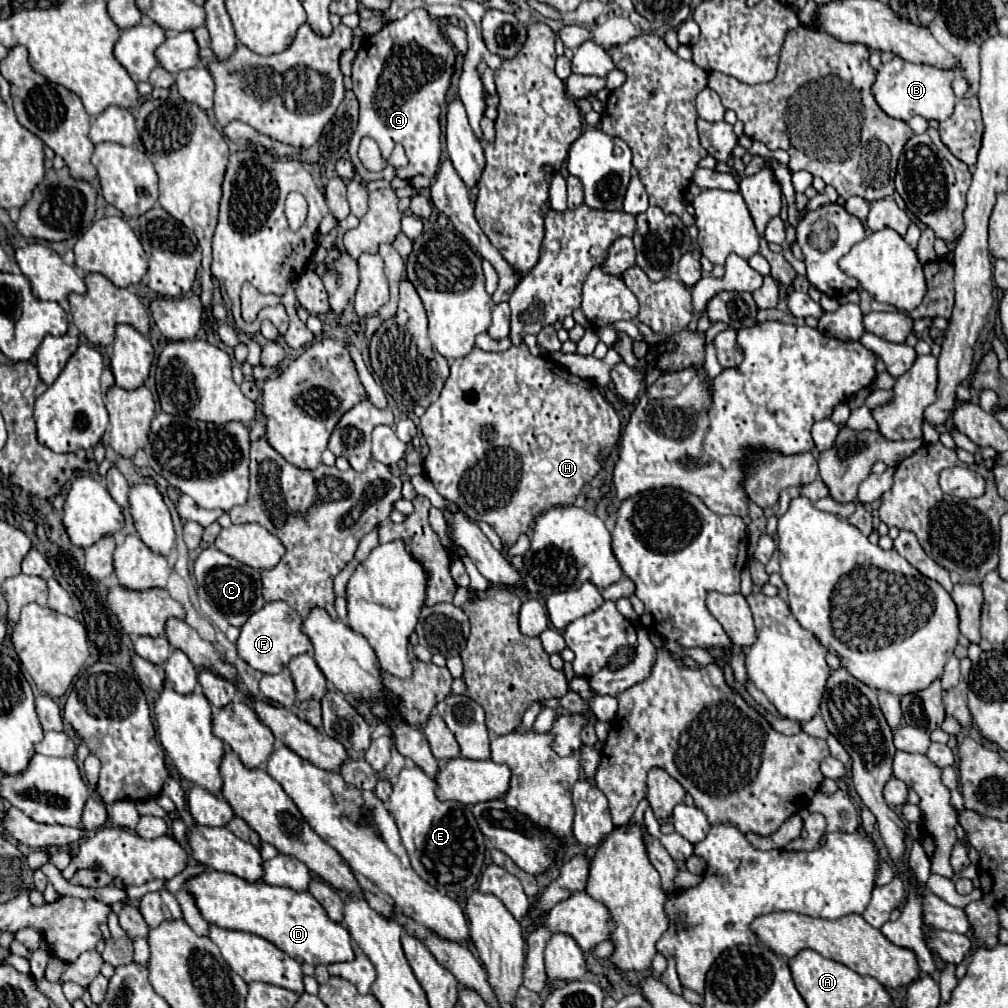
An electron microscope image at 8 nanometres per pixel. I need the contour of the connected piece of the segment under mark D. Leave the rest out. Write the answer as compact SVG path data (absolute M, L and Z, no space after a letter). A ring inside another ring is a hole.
M208 870L188 878L186 888L192 892L196 908L208 924L262 936L300 964L328 966L332 962L346 962L354 958L348 930L332 922L310 892L294 892L290 888L270 886L264 882L248 884L234 874L218 870Z

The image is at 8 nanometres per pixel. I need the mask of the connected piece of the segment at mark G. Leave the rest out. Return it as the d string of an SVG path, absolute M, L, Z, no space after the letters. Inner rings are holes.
M412 10L408 12L402 20L394 20L390 24L386 24L378 34L364 38L354 62L352 62L352 82L354 82L354 94L360 102L360 116L358 116L358 126L356 132L350 140L350 160L356 168L356 172L362 176L364 184L372 182L372 180L392 180L394 176L398 178L414 178L418 174L424 174L428 178L434 178L434 174L438 172L440 166L440 110L442 104L446 100L446 90L450 84L450 76L452 76L452 68L454 68L454 50L452 44L440 36L440 24L428 16L426 10ZM362 136L370 136L378 142L382 156L388 158L394 150L396 144L402 144L408 156L408 166L406 168L394 168L388 166L382 172L368 172L364 170L364 166L360 164L356 150L360 144Z

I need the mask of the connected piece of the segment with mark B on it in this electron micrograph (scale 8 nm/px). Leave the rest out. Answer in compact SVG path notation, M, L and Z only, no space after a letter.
M894 56L890 62L882 64L880 70L876 72L872 92L878 106L892 118L908 122L912 116L920 114L926 120L942 122L952 114L956 104L956 96L950 88L952 78L954 78L954 70L938 70L926 64L912 64Z

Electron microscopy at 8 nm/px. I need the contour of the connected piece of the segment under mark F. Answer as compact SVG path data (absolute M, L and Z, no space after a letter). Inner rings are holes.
M282 600L268 602L268 604L264 604L262 610L254 612L242 626L236 646L238 646L238 656L262 674L276 674L294 656L312 650L312 642L308 640L308 636L302 630L300 614L292 606L284 604Z

